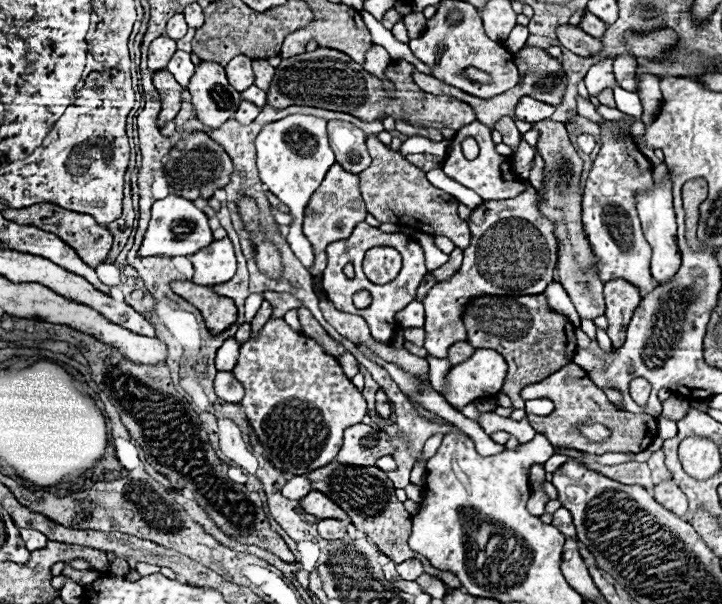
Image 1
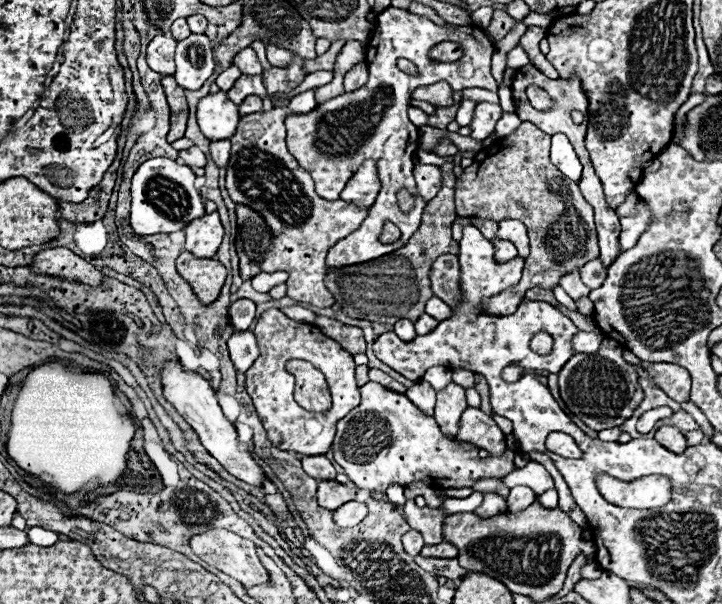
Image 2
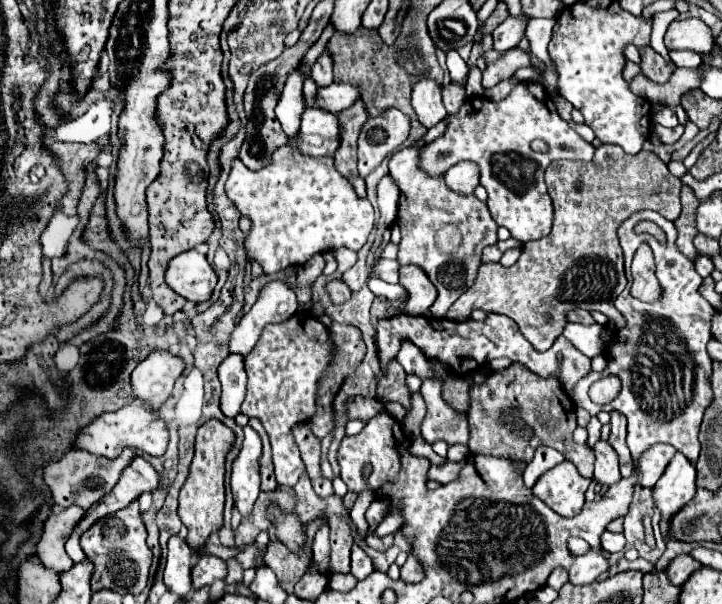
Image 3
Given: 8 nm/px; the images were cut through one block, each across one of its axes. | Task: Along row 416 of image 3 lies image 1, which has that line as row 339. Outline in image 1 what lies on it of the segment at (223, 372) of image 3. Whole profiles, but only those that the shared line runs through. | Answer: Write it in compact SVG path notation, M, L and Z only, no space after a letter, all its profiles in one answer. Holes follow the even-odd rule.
M230 338L230 340L226 340L222 344L222 348L216 354L216 368L220 372L230 372L234 368L234 362L238 360L238 348L240 346L238 346L238 342L234 338Z

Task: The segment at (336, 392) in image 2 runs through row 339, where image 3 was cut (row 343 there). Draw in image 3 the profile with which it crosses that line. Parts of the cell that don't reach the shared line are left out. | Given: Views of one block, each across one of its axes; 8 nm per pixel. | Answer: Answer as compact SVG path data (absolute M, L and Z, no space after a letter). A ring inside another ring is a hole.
M320 322L268 324L262 330L258 344L244 358L244 368L248 372L248 392L242 404L242 412L250 418L256 416L262 420L262 426L270 436L274 472L280 486L292 488L304 472L304 462L300 460L300 452L292 436L292 426L312 418L318 380L330 360L330 332Z

